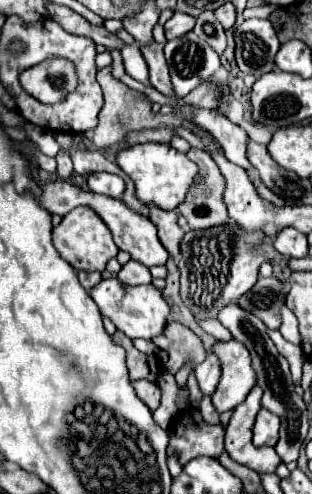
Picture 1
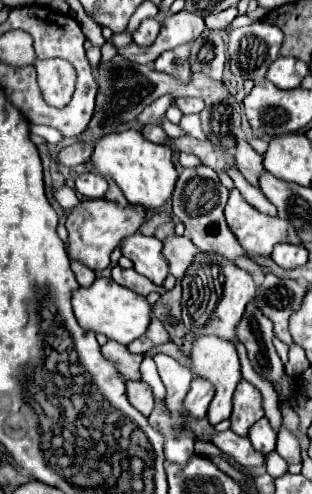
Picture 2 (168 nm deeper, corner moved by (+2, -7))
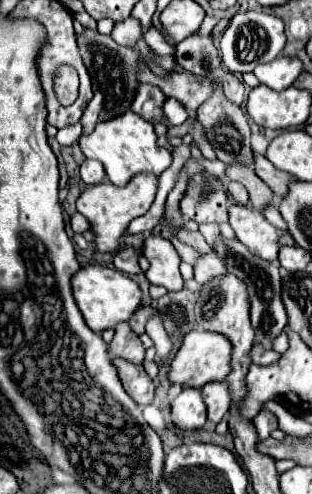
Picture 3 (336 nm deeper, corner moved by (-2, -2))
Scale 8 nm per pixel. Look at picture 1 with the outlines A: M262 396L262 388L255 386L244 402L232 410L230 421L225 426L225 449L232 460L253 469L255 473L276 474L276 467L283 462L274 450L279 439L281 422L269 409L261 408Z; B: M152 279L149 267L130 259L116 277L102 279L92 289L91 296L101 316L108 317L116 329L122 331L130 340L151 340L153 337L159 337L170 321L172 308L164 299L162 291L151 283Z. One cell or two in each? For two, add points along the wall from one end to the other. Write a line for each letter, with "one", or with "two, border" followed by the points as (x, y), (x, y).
A: two, border (261, 408), (255, 415), (251, 428), (252, 441), (257, 446), (268, 445), (273, 447)
B: two, border (116, 277), (128, 285), (150, 283)

